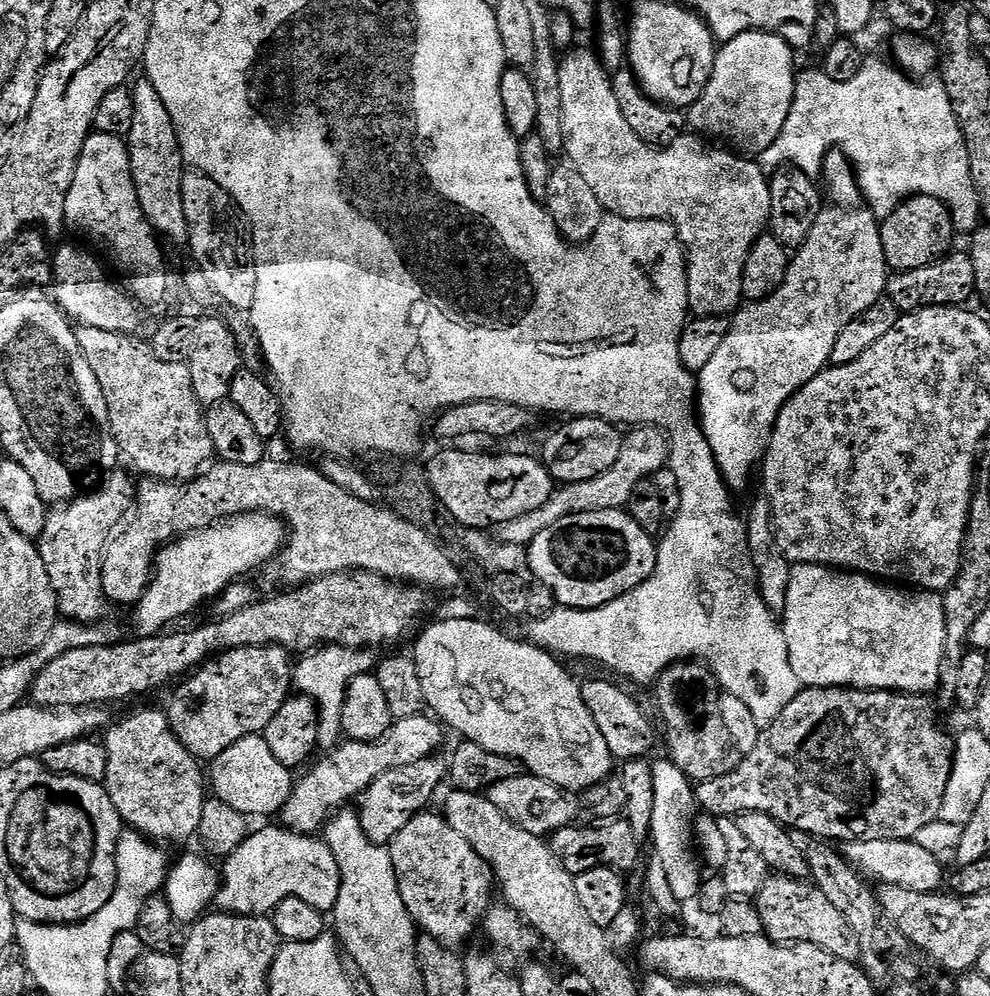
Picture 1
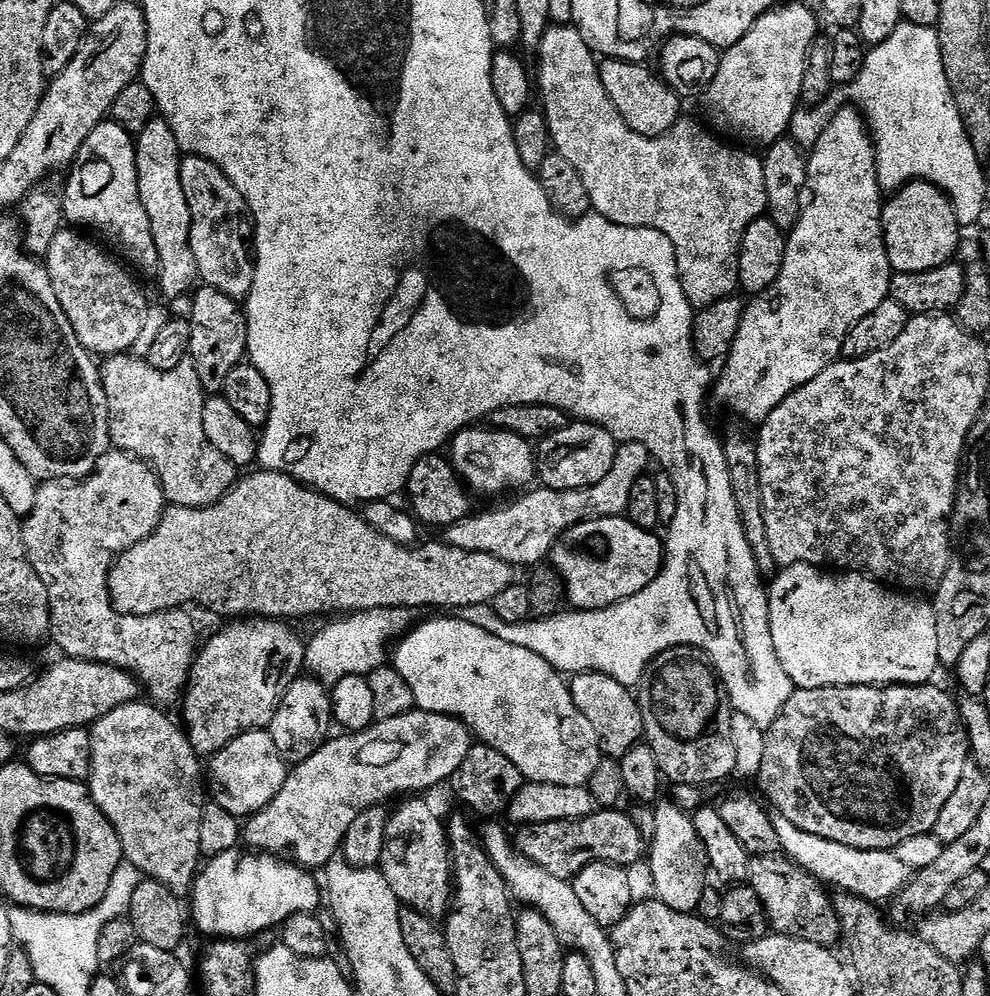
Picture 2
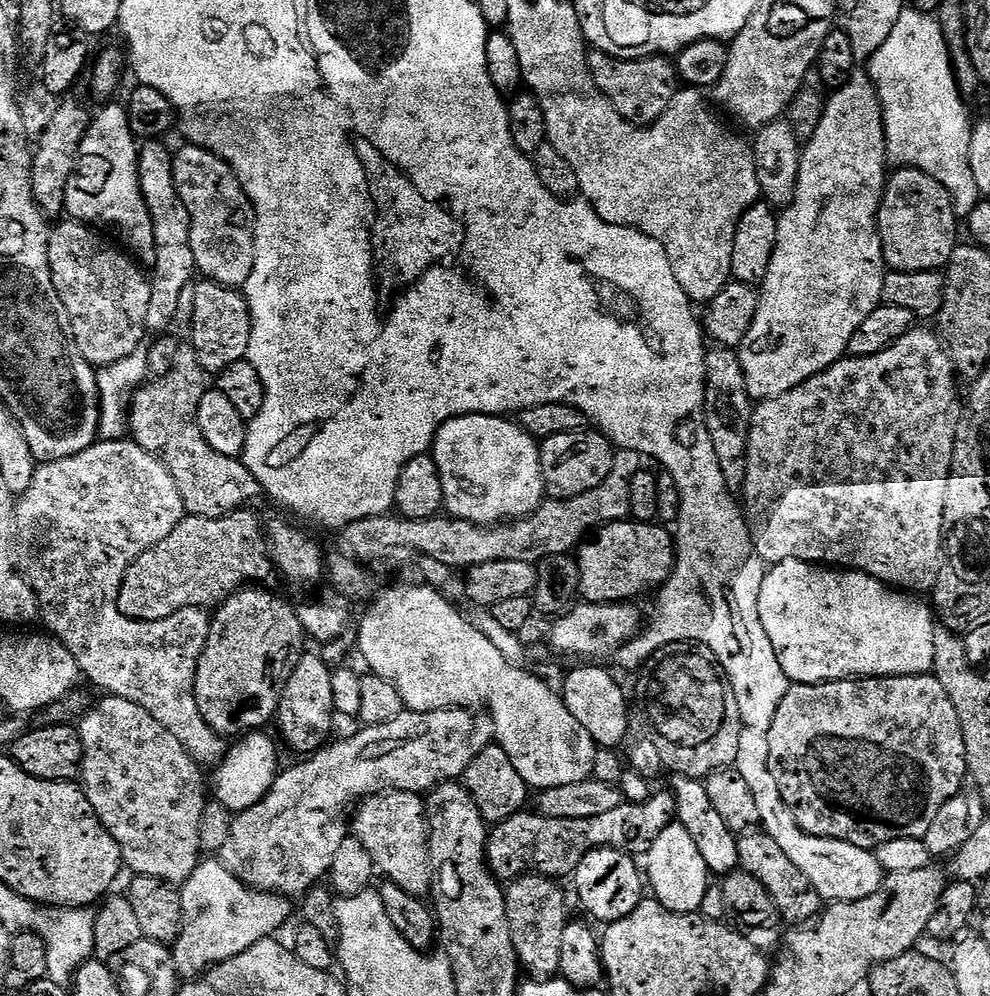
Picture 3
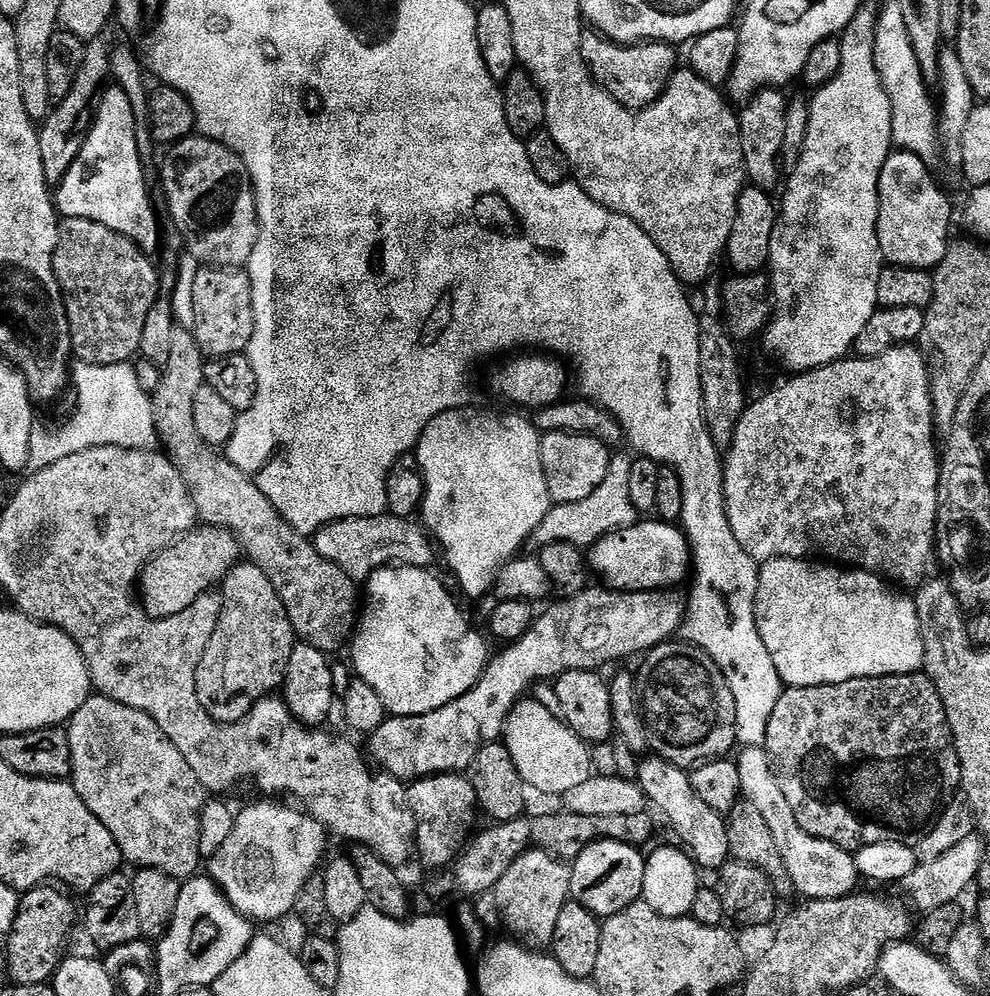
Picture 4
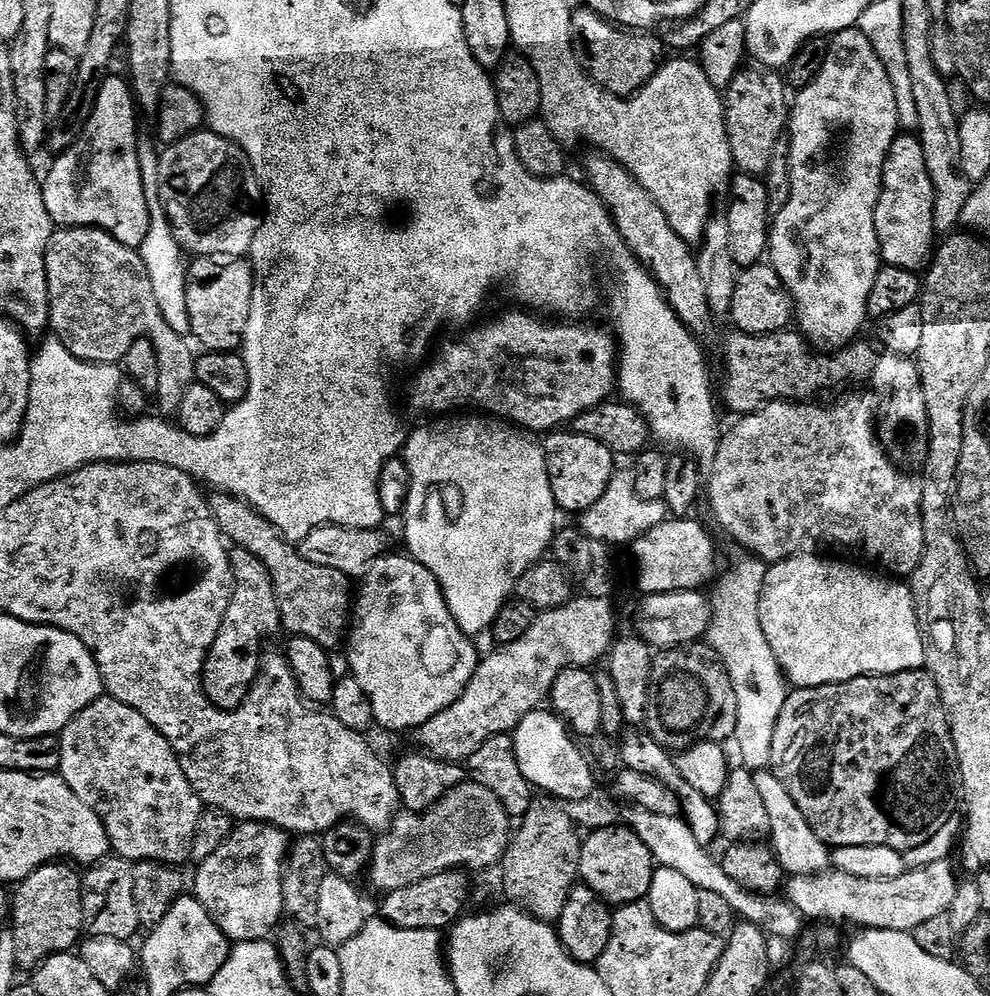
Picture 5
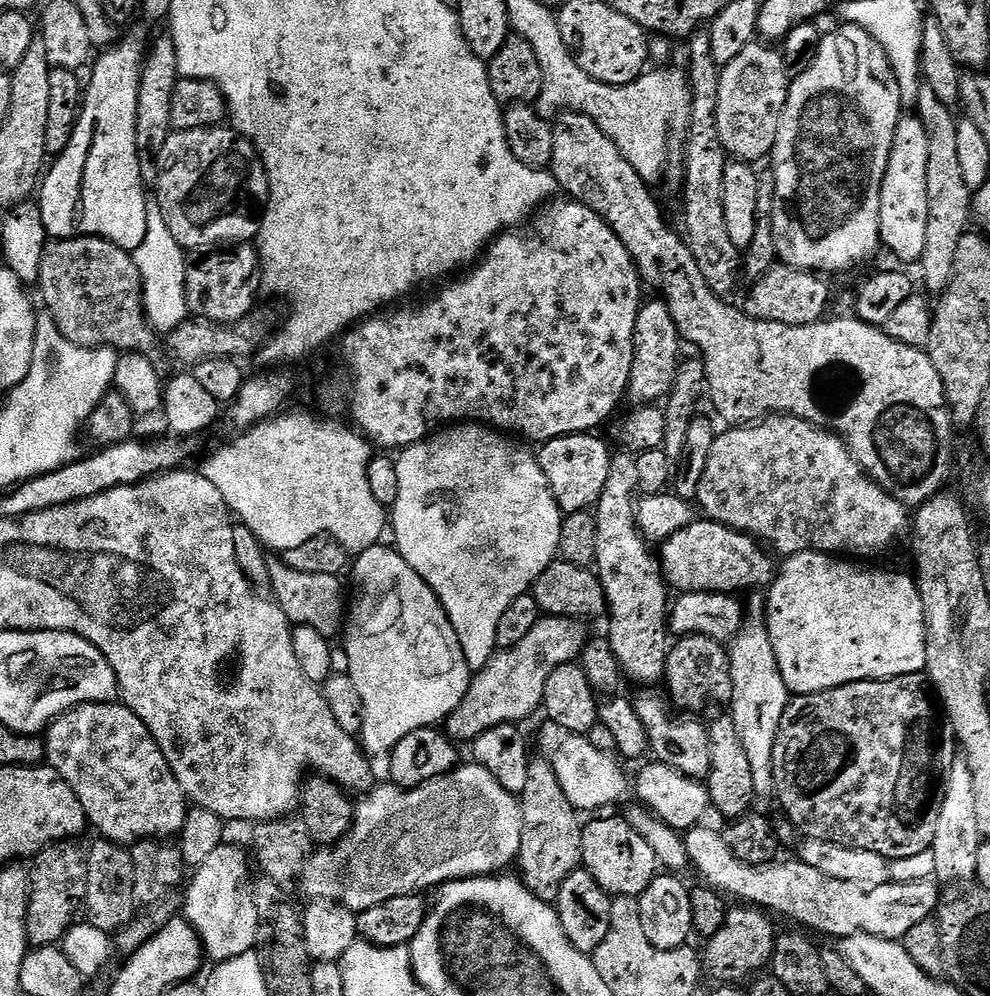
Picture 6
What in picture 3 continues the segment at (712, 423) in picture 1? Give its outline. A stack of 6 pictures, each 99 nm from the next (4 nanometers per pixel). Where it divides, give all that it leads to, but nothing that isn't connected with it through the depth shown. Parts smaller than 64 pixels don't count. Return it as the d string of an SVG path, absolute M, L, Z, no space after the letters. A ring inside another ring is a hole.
M856 74L849 80L845 88L837 88L827 97L825 112L818 123L817 130L811 140L803 145L800 153L800 169L798 170L798 190L790 207L783 209L778 216L778 238L774 246L774 258L770 258L770 270L766 274L764 283L759 285L760 301L758 314L754 314L754 322L750 322L750 330L746 330L746 338L740 343L738 349L742 362L742 374L746 378L746 390L752 395L753 401L759 402L778 394L786 394L786 390L794 390L794 386L802 386L811 376L824 372L831 364L845 359L850 338L854 338L854 330L874 314L874 310L882 303L882 282L886 265L884 251L880 241L880 232L876 228L876 216L880 213L880 200L884 196L886 171L884 164L888 160L886 138L884 137L884 111L880 105L880 93L876 85L868 79L867 75Z

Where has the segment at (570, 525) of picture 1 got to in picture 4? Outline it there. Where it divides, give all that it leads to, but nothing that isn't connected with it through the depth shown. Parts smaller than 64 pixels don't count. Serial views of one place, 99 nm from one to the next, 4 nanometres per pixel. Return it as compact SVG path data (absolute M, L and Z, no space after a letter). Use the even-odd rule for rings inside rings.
M644 518L626 530L603 536L592 545L587 557L591 571L595 575L597 572L613 592L672 590L677 587L675 584L689 579L692 568L692 547L683 527L659 518Z

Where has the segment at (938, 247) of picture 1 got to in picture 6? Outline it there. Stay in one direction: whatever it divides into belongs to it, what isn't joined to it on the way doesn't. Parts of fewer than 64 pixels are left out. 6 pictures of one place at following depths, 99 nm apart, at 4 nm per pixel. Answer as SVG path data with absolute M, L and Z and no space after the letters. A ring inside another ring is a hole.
M915 114L901 115L894 130L894 142L890 146L890 162L882 178L882 210L878 214L880 242L886 249L906 263L915 265L922 258L926 244L926 221L930 218L930 198L926 194L926 166L928 164L930 141L926 138L926 126Z

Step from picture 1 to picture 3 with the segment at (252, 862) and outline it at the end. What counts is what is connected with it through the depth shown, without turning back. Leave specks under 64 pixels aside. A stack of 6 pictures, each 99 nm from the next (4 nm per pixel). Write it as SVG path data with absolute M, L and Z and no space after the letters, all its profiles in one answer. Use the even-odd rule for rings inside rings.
M201 859L199 866L180 888L182 898L182 930L171 945L179 975L192 978L205 970L250 950L259 940L277 935L276 931L294 916L294 904L279 892L259 892L250 888L226 870L219 859Z

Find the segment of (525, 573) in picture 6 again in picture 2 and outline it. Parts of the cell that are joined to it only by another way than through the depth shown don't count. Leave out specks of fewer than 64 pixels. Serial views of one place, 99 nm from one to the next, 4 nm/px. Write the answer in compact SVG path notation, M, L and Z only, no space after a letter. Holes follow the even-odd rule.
M484 426L464 428L450 441L450 463L456 469L457 476L473 493L485 492L492 496L495 492L508 492L511 488L523 489L528 486L523 484L537 479L536 453L529 441L518 438L518 434L503 432L491 426L480 427Z

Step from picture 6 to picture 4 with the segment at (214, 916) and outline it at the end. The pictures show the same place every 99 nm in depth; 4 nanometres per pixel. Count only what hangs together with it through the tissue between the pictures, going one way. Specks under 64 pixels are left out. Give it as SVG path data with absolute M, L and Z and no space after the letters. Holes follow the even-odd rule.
M288 802L272 803L276 804L252 804L239 809L230 838L226 838L222 850L206 864L207 875L219 886L234 910L253 922L293 915L306 882L317 875L325 859L324 847L330 841L326 829L307 811Z

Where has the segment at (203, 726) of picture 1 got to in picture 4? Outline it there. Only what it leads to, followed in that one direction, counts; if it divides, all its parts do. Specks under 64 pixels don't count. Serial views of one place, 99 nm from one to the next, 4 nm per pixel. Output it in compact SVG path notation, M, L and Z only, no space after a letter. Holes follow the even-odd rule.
M241 562L232 568L224 579L222 595L222 614L198 662L196 689L198 702L202 702L202 710L210 718L233 724L246 718L265 696L283 689L286 666L290 666L290 654L294 654L298 637L278 590L258 566Z

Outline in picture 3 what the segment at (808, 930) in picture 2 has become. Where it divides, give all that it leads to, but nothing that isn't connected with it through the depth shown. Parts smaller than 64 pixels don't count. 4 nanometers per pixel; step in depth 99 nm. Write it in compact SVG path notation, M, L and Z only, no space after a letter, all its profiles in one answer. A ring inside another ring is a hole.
M753 830L743 833L737 839L736 845L739 871L749 872L754 878L758 878L758 882L762 882L762 886L766 886L770 898L774 898L774 906L781 921L789 920L788 924L795 926L816 920L822 911L818 890L814 890L806 874L802 874L802 870L798 870L798 866L794 866L794 862L786 858L786 853L778 847L774 838L770 838L763 830Z

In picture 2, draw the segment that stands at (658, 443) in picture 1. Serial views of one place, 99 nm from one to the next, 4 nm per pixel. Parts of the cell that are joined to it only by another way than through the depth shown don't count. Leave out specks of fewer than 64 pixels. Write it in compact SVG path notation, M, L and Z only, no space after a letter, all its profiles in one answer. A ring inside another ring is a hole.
M620 444L616 449L614 466L610 466L610 474L606 474L606 478L602 478L602 482L592 488L550 490L540 486L537 492L525 491L521 500L505 508L492 508L489 512L480 513L477 511L447 525L446 543L458 550L494 554L494 558L502 558L502 562L521 569L524 567L525 570L531 569L549 559L556 539L570 530L570 526L578 526L587 520L624 516L630 502L630 489L640 476L649 471L648 464L650 457L644 444Z

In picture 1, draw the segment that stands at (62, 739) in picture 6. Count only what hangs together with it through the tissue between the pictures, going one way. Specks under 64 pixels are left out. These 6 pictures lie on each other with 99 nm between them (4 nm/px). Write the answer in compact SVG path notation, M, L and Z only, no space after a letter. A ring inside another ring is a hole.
M138 712L107 729L102 743L106 750L103 786L114 802L121 821L131 831L161 845L180 844L197 835L206 799L206 772L172 733L167 715Z

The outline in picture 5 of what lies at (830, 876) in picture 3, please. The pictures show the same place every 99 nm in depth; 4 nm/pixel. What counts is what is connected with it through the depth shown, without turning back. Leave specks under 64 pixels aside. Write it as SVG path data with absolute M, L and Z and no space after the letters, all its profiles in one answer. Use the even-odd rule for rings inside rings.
M760 770L755 773L758 791L762 803L770 817L770 847L776 853L776 861L784 868L789 877L816 876L819 872L829 871L830 848L814 834L814 830L802 818L802 810L790 798L790 790L782 786L782 782L770 770Z

